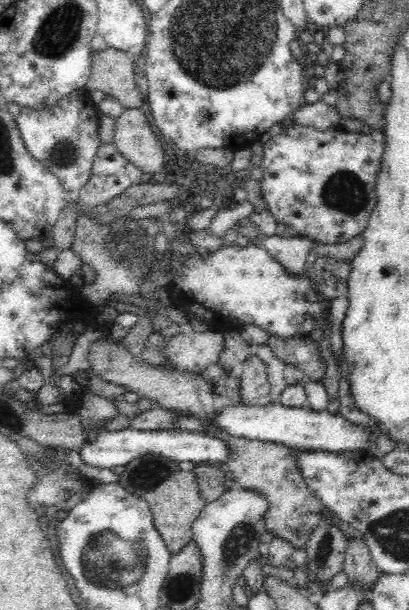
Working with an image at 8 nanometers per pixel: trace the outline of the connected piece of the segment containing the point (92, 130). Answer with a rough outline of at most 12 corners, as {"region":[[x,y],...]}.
{"region":[[84,88],[21,108],[29,153],[74,195],[88,181],[97,107]]}

